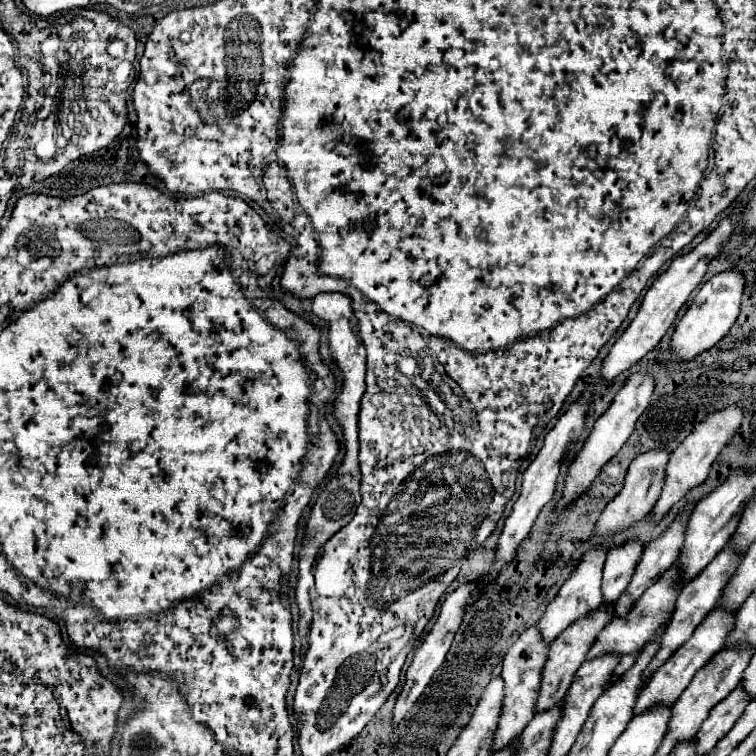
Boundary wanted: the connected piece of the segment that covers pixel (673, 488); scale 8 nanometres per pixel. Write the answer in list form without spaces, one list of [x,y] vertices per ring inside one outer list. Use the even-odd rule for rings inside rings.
[[[727,407],[723,411],[717,411],[717,413],[711,413],[707,415],[695,429],[693,433],[669,455],[669,463],[665,467],[665,481],[663,481],[663,487],[661,487],[661,493],[659,493],[659,499],[657,503],[653,505],[653,521],[661,521],[669,509],[681,501],[693,487],[705,483],[705,479],[709,477],[709,469],[715,461],[715,457],[719,455],[719,451],[727,445],[727,441],[735,435],[735,431],[739,429],[741,425],[741,419],[743,419],[743,411],[737,409],[737,407]]]

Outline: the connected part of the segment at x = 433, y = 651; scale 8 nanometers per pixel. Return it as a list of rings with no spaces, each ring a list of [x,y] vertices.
[[[465,583],[465,585],[461,585],[459,589],[455,589],[451,595],[447,595],[447,599],[443,601],[435,625],[431,627],[431,631],[427,633],[427,637],[419,643],[419,647],[415,649],[413,663],[407,667],[405,685],[403,685],[403,689],[401,689],[401,693],[399,693],[397,701],[395,701],[395,707],[393,707],[393,725],[397,725],[397,723],[405,717],[405,713],[413,707],[413,703],[419,699],[419,695],[423,693],[423,689],[429,685],[433,673],[441,667],[441,663],[443,663],[443,659],[445,659],[445,655],[447,655],[447,651],[449,651],[449,647],[451,647],[453,635],[455,635],[455,631],[459,629],[459,625],[461,625],[461,621],[463,621],[465,605],[467,605],[467,599],[469,599],[469,595],[471,595],[473,589],[475,589],[473,583]]]

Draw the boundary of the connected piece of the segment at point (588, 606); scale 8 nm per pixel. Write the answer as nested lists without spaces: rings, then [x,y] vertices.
[[[595,547],[589,553],[585,553],[583,561],[575,567],[573,575],[561,587],[559,595],[547,605],[547,611],[543,613],[543,617],[537,623],[537,629],[545,643],[553,643],[559,637],[559,633],[563,633],[569,625],[573,625],[575,621],[579,621],[579,619],[587,617],[589,613],[593,613],[595,609],[599,609],[599,605],[601,605],[601,569],[605,563],[605,555],[607,555],[605,547]]]

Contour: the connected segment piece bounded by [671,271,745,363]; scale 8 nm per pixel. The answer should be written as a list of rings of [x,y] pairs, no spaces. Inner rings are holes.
[[[725,271],[709,281],[705,281],[699,289],[699,293],[689,303],[685,315],[679,319],[675,333],[671,337],[671,349],[675,353],[675,361],[693,361],[703,351],[709,351],[715,347],[725,335],[729,335],[729,329],[733,327],[737,315],[739,315],[739,303],[743,297],[745,279],[741,271]]]

